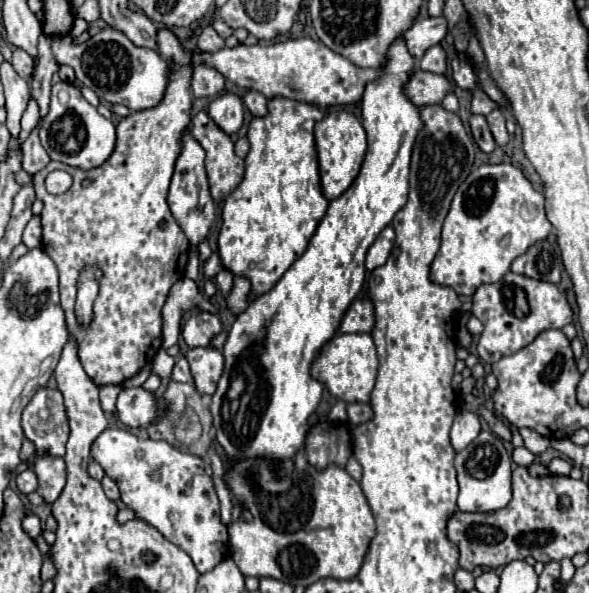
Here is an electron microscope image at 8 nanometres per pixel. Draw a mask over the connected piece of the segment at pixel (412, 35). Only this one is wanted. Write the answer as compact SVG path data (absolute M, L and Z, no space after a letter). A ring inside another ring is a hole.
M443 16L439 18L423 18L417 20L405 34L405 42L409 46L409 52L415 56L415 60L421 60L425 50L431 46L437 46L443 42L443 38L449 34L449 24Z

